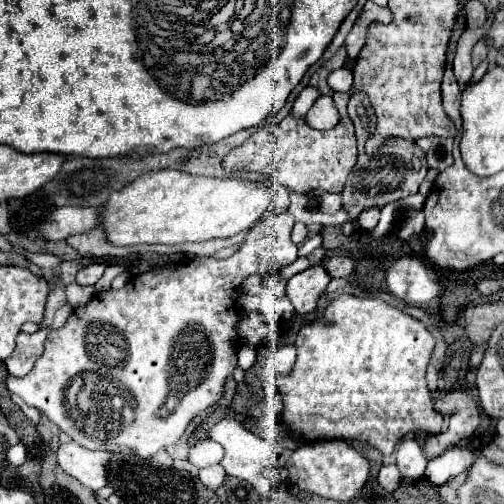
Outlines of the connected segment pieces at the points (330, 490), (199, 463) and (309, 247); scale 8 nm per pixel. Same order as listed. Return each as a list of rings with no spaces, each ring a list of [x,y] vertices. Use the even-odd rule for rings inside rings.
[[[323,441],[293,451],[293,455],[287,461],[287,471],[293,489],[309,491],[325,499],[349,503],[353,497],[357,497],[357,493],[361,493],[363,485],[367,483],[369,461],[345,441]]]
[[[205,439],[205,441],[197,441],[191,445],[189,451],[189,461],[195,467],[209,467],[209,465],[217,465],[223,459],[223,447],[213,441],[213,439]]]
[[[318,233],[315,236],[309,238],[305,244],[299,248],[298,256],[299,257],[306,257],[311,252],[313,252],[316,248],[321,247],[322,237]]]

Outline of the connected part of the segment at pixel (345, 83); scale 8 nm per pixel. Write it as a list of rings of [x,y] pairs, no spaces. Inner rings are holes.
[[[341,67],[337,71],[331,71],[329,85],[331,85],[333,91],[349,91],[351,85],[353,85],[353,73],[345,67]]]

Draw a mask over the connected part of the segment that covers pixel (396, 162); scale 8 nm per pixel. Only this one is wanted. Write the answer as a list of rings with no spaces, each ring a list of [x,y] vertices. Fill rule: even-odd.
[[[399,139],[399,143],[383,145],[373,155],[367,155],[363,149],[359,149],[359,161],[357,161],[353,173],[349,173],[349,181],[345,183],[345,189],[341,191],[343,209],[349,213],[351,221],[355,221],[363,209],[369,209],[369,207],[383,209],[385,205],[401,201],[419,191],[419,185],[427,173],[427,167],[423,165],[421,171],[413,171],[413,167],[411,167],[413,155],[417,155],[425,161],[425,153],[417,147],[417,143],[407,141],[407,139]],[[365,169],[369,169],[367,177],[365,177]]]

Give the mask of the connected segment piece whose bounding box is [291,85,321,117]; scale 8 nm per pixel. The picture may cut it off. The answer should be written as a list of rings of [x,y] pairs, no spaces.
[[[313,85],[305,87],[305,89],[299,93],[299,97],[295,99],[295,105],[293,105],[293,109],[291,109],[291,115],[293,115],[293,117],[303,117],[303,115],[309,111],[309,107],[315,103],[315,99],[317,99],[319,95],[321,95],[321,93],[319,93],[317,87],[313,87]]]

